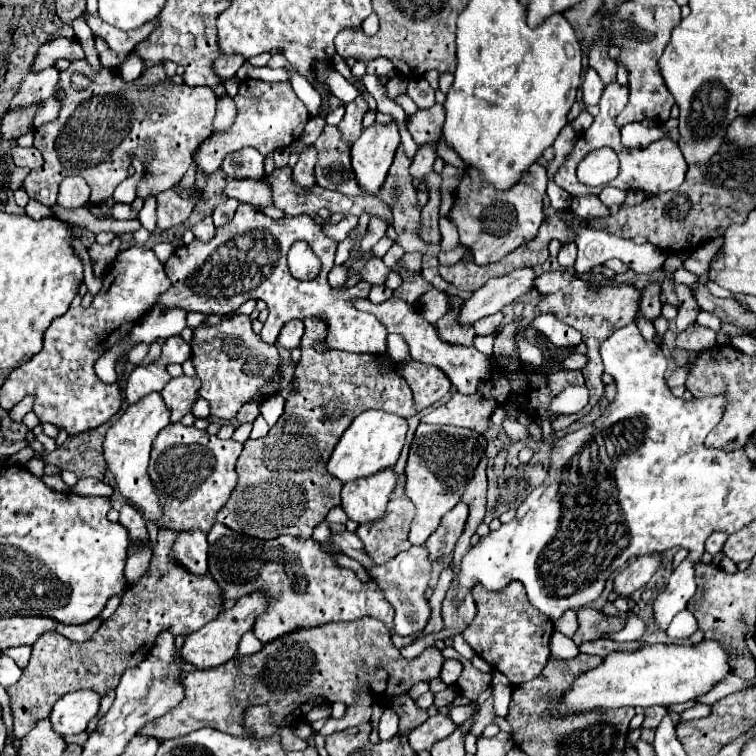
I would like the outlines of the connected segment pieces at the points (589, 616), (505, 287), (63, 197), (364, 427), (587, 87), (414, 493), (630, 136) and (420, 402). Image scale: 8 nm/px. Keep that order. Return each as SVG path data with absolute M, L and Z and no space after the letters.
M594 608L578 610L578 618L580 618L580 626L572 638L576 644L588 642L588 640L598 640L606 634L616 634L624 628L622 618L608 616L602 610L594 610Z
M516 268L504 276L488 280L480 290L476 290L460 310L460 322L474 324L476 320L500 312L504 306L536 290L534 268Z
M68 176L60 184L58 204L62 208L80 208L88 202L88 198L90 198L90 188L80 176Z
M364 410L362 414L358 414L352 420L348 430L340 438L340 442L336 444L326 468L338 480L350 482L350 480L356 480L356 478L370 476L370 474L382 470L382 468L394 466L400 452L402 452L406 432L408 432L406 418L396 416L396 414L388 414L384 410Z
M588 68L586 74L584 74L584 84L582 84L582 94L584 94L584 104L590 106L590 104L598 104L600 96L602 96L602 90L604 90L604 82L600 80L598 72Z
M438 424L418 426L406 464L406 496L416 506L416 516L408 536L412 544L424 544L440 526L442 516L460 502L464 488L472 480L472 474L486 452L486 444L486 438L476 430Z
M628 124L622 128L622 142L628 148L644 148L660 138L670 138L674 142L680 142L680 130L664 130L662 126L646 128L642 124Z
M410 360L398 366L398 370L404 372L404 378L408 380L408 386L414 392L416 412L422 412L424 408L432 406L452 388L448 378L444 378L444 374L440 374L440 370L436 370L434 366L422 366L420 362Z

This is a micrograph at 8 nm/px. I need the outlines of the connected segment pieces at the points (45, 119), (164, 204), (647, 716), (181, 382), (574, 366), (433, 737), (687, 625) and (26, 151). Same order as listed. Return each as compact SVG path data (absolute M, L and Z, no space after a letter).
M54 98L54 100L46 100L46 102L42 104L42 108L38 110L36 118L34 118L34 126L36 126L36 128L40 128L40 126L44 126L44 124L52 122L52 120L58 116L60 108L60 102L58 102L56 98Z
M164 190L157 196L157 229L170 230L188 220L194 200L182 200L174 190Z
M660 706L644 710L644 724L642 724L642 728L656 728L660 724L660 718L664 718L666 714L668 714L668 708L660 708Z
M186 374L172 378L164 386L162 396L164 396L164 402L168 402L168 406L172 410L170 422L178 422L184 414L188 414L192 410L194 402L198 400L198 390L200 390L200 378L186 376Z
M574 353L570 356L568 356L568 358L566 358L566 360L564 360L564 362L562 362L562 364L560 364L560 366L562 366L562 368L566 369L566 370L579 370L581 368L583 368L587 363L587 358L584 354L578 354L578 353Z
M442 714L430 716L424 724L420 724L418 728L414 728L410 746L412 746L414 752L430 750L434 742L444 740L444 738L450 736L454 730L456 730L456 724L450 720L450 716L442 716Z
M682 610L680 614L674 616L674 620L668 626L668 636L670 638L690 638L698 630L698 622L690 610Z
M16 148L12 152L12 158L14 158L14 164L22 164L22 168L40 168L44 158L40 154L38 148Z

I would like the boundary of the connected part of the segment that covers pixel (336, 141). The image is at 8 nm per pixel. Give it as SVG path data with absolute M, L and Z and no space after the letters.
M324 126L324 132L316 140L318 164L316 164L316 182L322 188L342 192L346 196L366 196L360 188L350 156L350 142L342 138L342 132L336 126Z

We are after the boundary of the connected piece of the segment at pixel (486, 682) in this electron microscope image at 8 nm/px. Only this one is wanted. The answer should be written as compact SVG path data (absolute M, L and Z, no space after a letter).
M460 660L464 664L464 672L458 678L458 694L470 698L472 702L478 700L478 696L490 686L490 674L484 674L472 666L470 660Z

